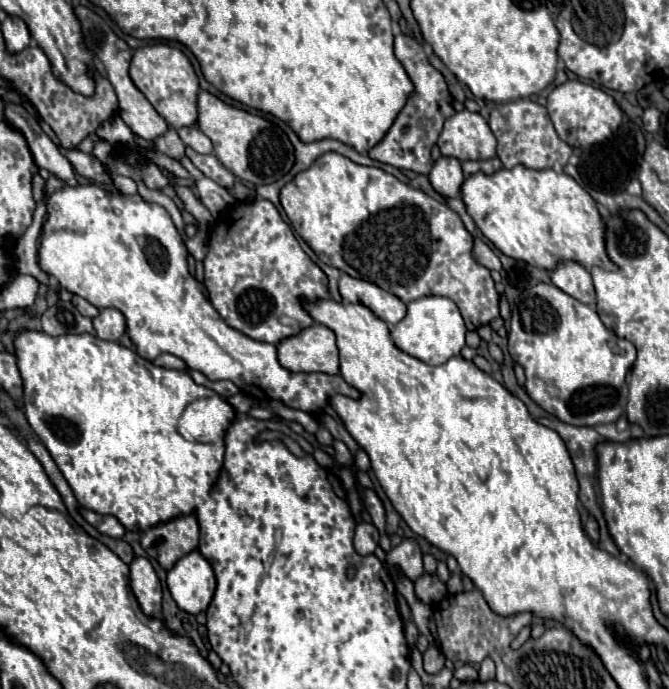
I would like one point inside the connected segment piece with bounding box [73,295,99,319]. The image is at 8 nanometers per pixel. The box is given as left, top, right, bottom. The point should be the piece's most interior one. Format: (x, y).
(85, 307)

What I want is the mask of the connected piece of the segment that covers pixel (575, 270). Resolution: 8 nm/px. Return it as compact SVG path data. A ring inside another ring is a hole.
M559 263L557 269L551 271L551 281L567 295L571 295L577 301L595 309L597 297L595 297L593 279L591 279L589 271L585 267L581 267L579 263Z

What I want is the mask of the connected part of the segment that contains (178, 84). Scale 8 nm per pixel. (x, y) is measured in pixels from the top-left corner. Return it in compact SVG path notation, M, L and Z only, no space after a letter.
M145 45L133 53L129 65L129 77L135 87L147 97L155 111L175 129L189 127L197 121L197 91L199 81L187 55L169 45Z

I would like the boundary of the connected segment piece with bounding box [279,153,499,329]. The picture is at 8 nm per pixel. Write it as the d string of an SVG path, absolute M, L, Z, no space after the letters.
M337 153L321 155L313 167L297 173L293 181L281 189L279 201L295 231L309 243L325 265L337 267L351 277L375 283L397 295L403 303L429 295L449 297L457 303L467 329L477 329L499 317L499 293L495 307L495 283L489 269L473 261L473 237L467 233L461 217L445 203L401 183L383 169L357 165Z

